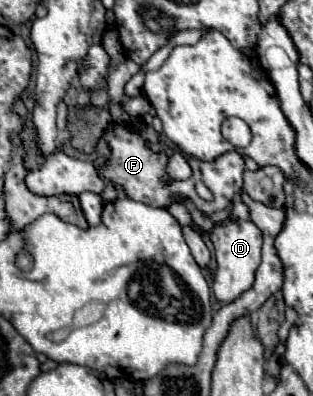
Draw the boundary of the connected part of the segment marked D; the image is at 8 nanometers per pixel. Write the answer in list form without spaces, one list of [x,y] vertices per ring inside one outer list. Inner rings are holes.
[[[225,217],[213,225],[213,231],[207,233],[207,237],[215,247],[215,261],[217,261],[217,271],[213,277],[213,293],[223,303],[233,301],[253,285],[255,269],[261,263],[263,233],[259,233],[259,227],[249,219],[243,221]]]

